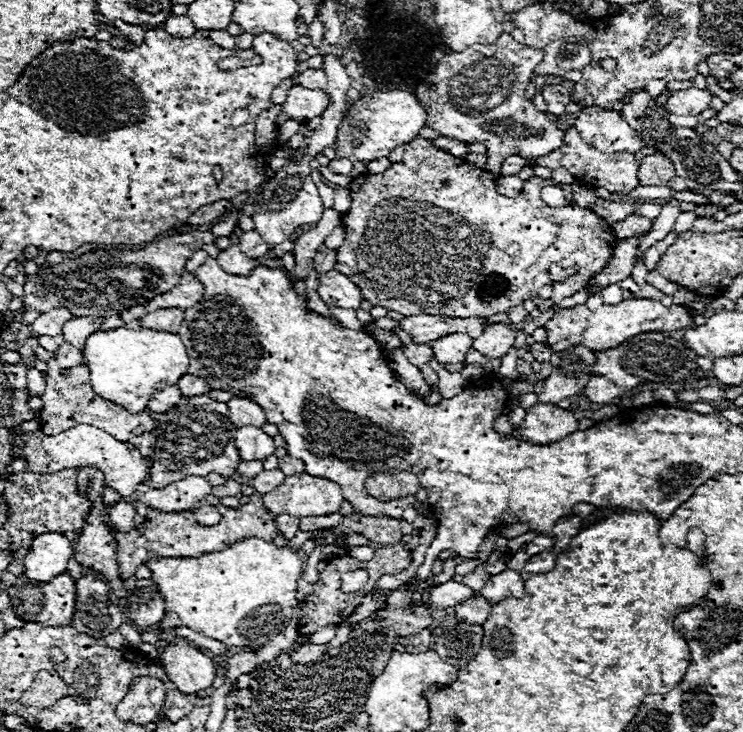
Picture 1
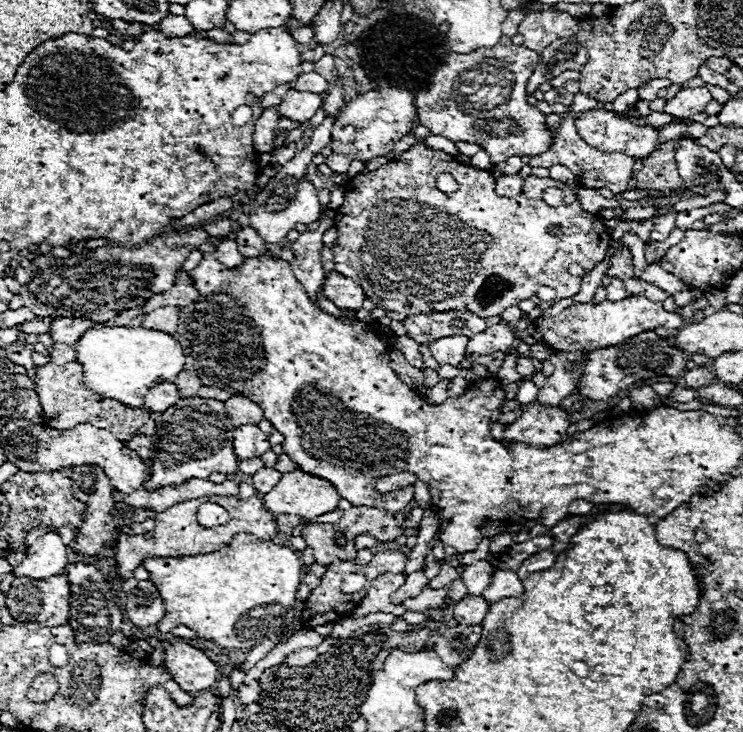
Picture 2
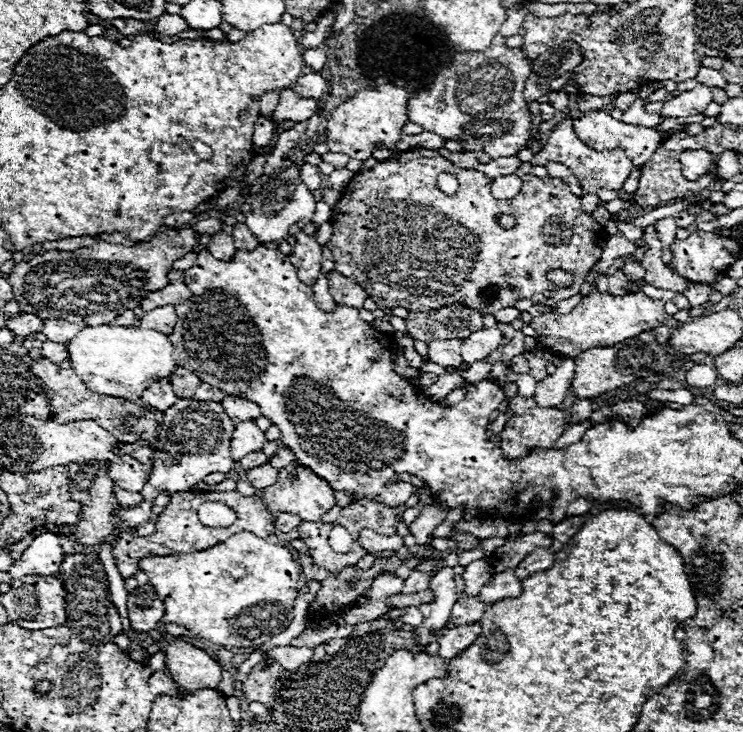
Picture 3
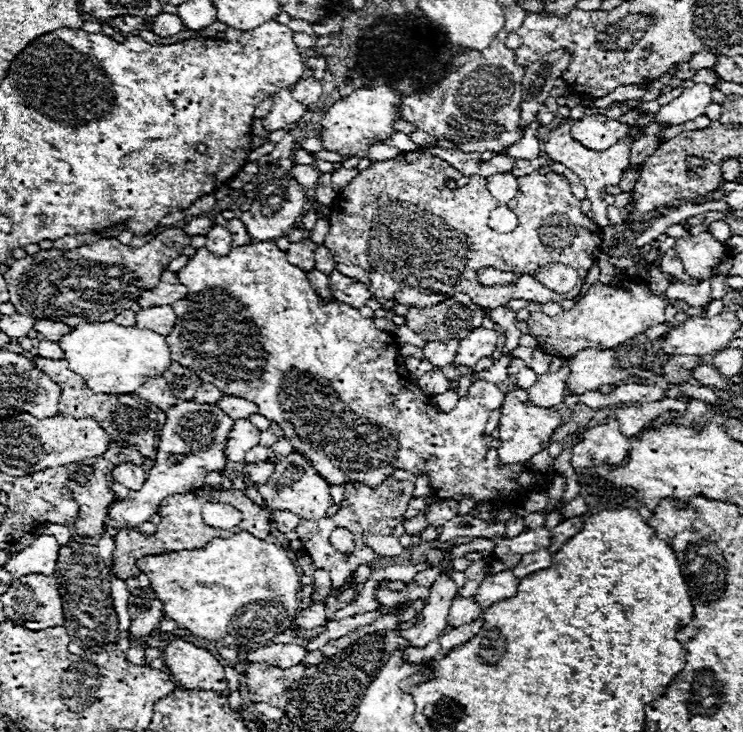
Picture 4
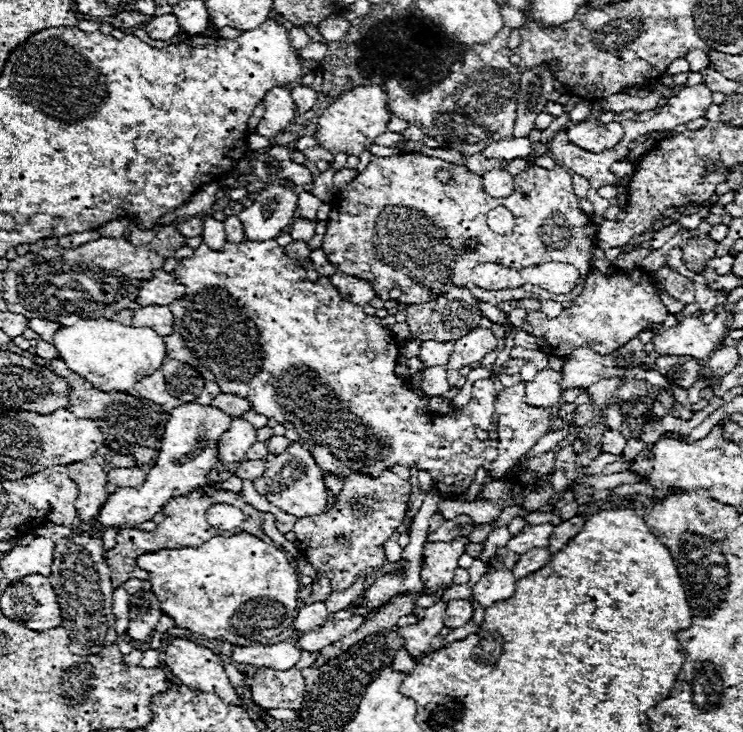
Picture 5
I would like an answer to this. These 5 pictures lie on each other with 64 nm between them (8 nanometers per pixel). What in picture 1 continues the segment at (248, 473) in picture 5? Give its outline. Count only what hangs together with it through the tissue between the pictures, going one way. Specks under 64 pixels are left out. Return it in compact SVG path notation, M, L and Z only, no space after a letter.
M264 470L252 480L252 486L258 494L266 494L266 492L272 492L274 488L278 488L284 482L284 478L286 476L282 470Z

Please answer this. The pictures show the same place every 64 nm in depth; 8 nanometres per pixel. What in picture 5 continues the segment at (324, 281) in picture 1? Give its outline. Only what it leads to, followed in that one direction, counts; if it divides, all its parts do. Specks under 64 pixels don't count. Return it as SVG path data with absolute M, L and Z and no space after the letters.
M336 270L332 276L330 276L330 282L334 284L334 288L338 292L342 292L344 300L350 300L354 304L358 304L360 308L366 306L376 294L372 290L372 286L366 282L366 280L358 280L354 276L348 276L340 270Z

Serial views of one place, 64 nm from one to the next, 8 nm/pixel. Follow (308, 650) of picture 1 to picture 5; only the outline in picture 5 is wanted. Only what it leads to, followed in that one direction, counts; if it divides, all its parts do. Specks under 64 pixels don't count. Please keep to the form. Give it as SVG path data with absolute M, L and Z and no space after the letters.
M278 642L270 646L234 646L234 660L254 666L266 666L274 670L288 670L292 668L302 656L302 650L290 642Z

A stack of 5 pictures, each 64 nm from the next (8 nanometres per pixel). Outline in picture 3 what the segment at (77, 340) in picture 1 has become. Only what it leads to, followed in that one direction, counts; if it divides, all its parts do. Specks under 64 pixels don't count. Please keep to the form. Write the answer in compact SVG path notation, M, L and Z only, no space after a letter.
M50 318L46 320L46 328L42 328L42 332L46 334L46 338L50 342L58 342L58 344L68 344L82 328L86 328L88 324L82 320L82 322L66 322L66 320L56 320L56 318Z

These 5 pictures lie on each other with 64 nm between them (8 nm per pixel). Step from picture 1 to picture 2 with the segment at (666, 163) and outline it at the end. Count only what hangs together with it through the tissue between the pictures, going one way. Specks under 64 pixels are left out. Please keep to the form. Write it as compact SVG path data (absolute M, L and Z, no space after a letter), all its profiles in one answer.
M674 140L654 150L642 164L644 168L636 174L638 188L650 188L660 192L682 192L686 188L676 170Z

